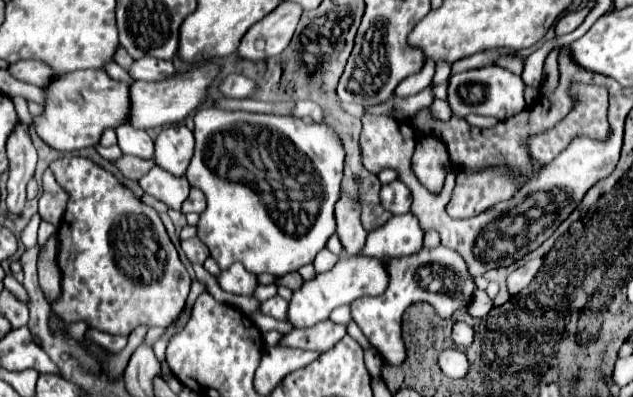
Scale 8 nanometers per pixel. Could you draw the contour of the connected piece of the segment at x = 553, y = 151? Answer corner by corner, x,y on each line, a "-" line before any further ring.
575,85
573,87
573,95
577,97
575,109
557,127
553,127
553,129
549,129
545,133
539,133
529,141
529,151
537,161
547,163
547,161
555,159
579,135
586,135
597,140
605,140
609,137
610,126
607,120
609,94
607,89
595,85
587,85
587,87

